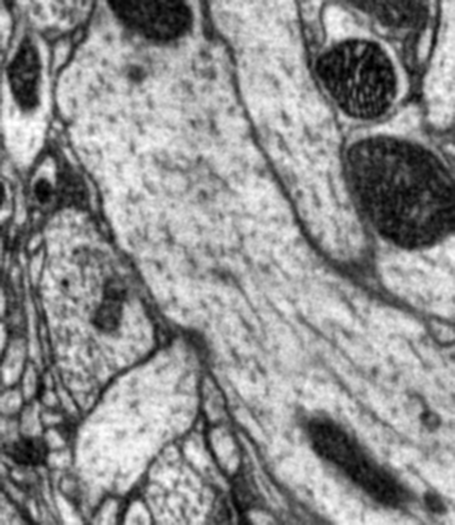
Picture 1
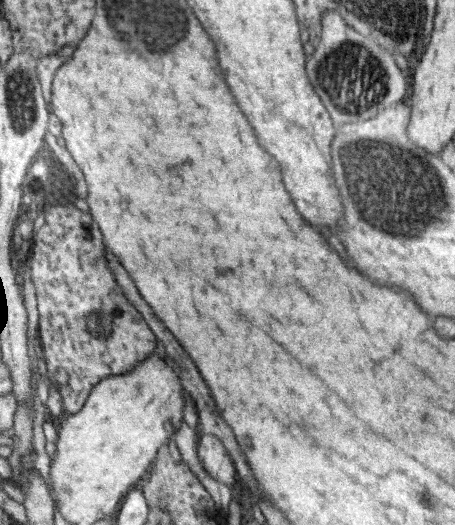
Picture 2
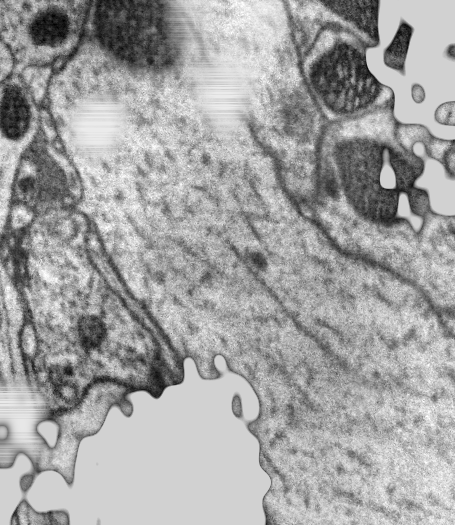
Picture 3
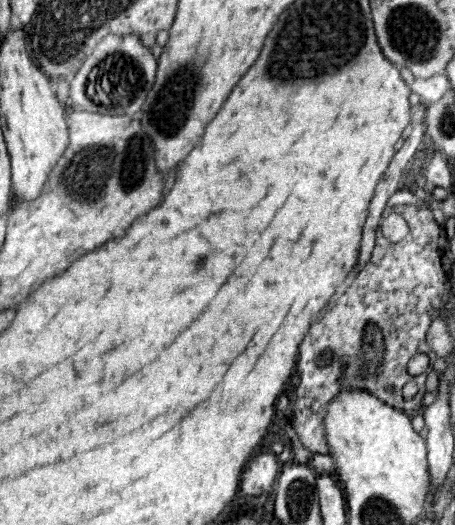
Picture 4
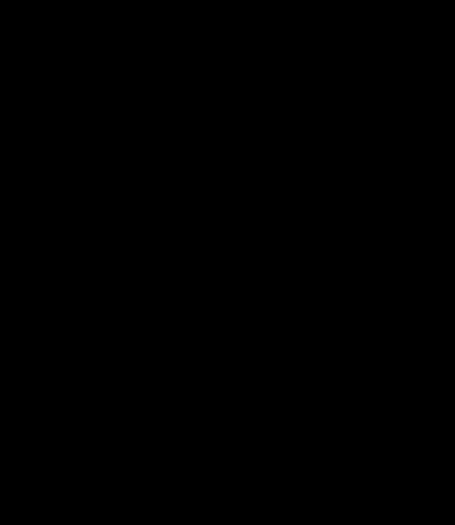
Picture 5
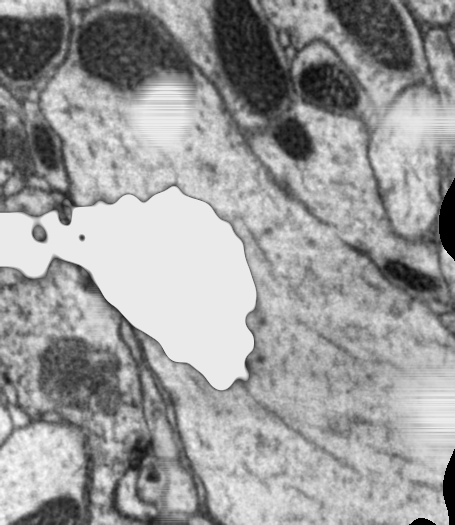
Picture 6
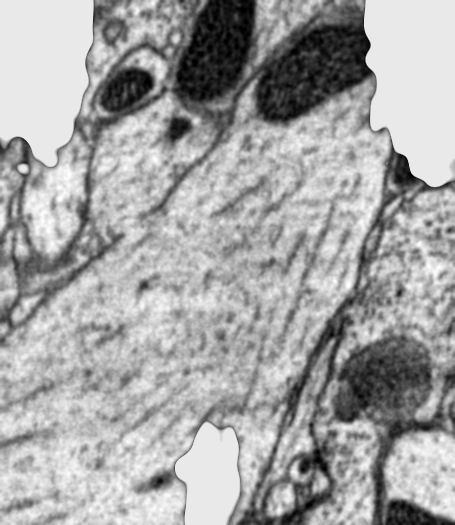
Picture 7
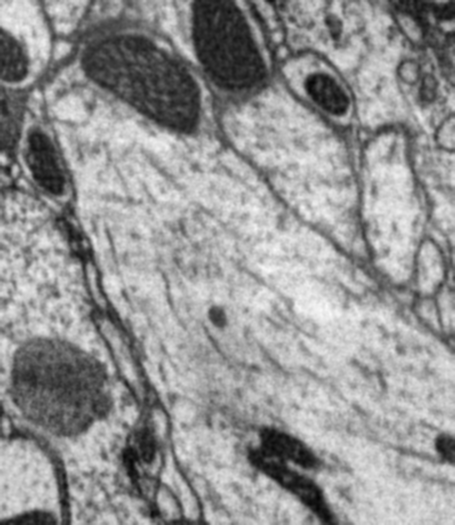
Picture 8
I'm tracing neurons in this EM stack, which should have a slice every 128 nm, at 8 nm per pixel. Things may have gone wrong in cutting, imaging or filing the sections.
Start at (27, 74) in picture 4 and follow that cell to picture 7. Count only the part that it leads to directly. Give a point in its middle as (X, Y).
(53, 195)

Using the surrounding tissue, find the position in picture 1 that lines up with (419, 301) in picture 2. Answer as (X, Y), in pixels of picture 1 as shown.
(419, 301)

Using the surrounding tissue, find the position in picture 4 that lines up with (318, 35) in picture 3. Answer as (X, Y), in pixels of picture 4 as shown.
(136, 35)

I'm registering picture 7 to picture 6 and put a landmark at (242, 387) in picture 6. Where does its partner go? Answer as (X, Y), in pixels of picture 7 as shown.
(212, 387)

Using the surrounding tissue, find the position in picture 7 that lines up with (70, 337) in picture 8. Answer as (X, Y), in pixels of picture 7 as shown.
(384, 337)

